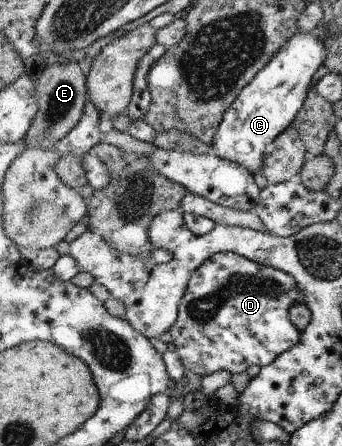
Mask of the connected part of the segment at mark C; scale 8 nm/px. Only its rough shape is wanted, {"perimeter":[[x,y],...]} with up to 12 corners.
{"perimeter":[[297,32],[237,96],[212,154],[261,174],[326,59]]}

